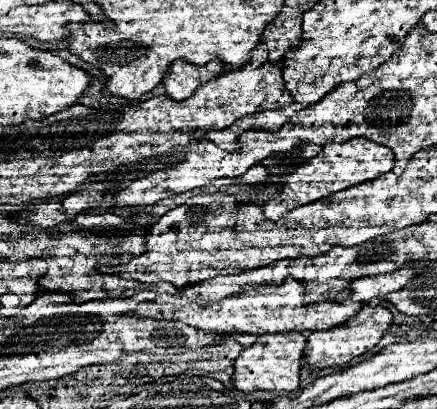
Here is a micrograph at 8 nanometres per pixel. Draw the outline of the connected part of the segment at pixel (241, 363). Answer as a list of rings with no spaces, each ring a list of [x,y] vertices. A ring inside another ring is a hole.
[[[301,332],[259,336],[257,342],[245,348],[235,360],[235,372],[233,372],[235,388],[241,392],[255,392],[255,390],[295,392],[299,388],[303,348],[305,348],[305,336]]]

